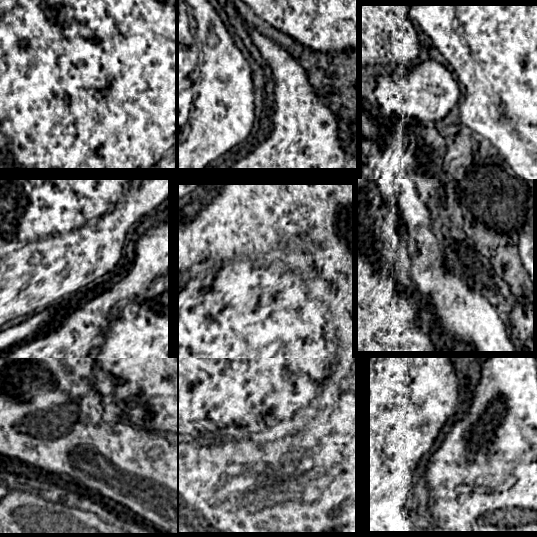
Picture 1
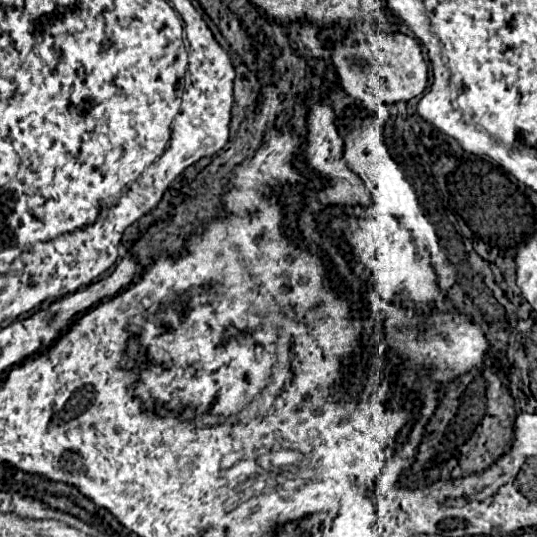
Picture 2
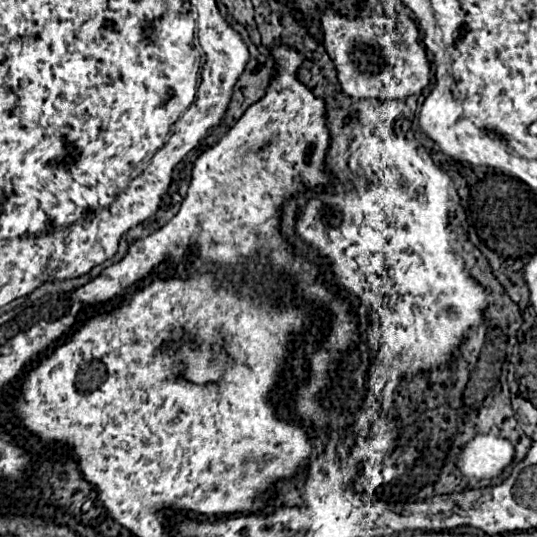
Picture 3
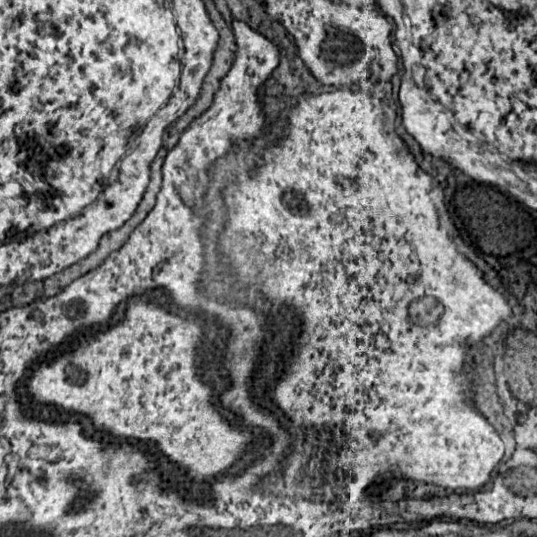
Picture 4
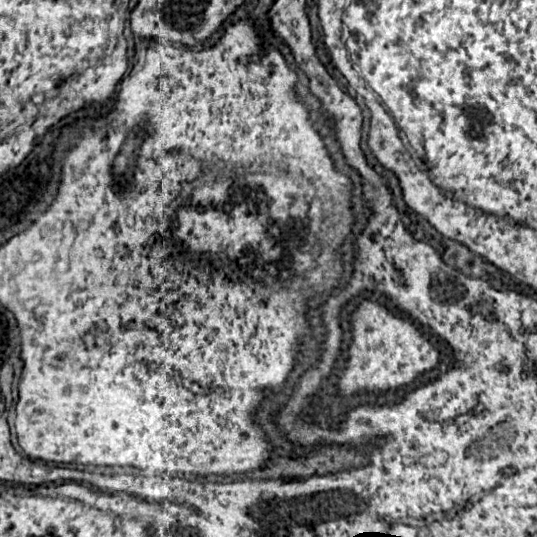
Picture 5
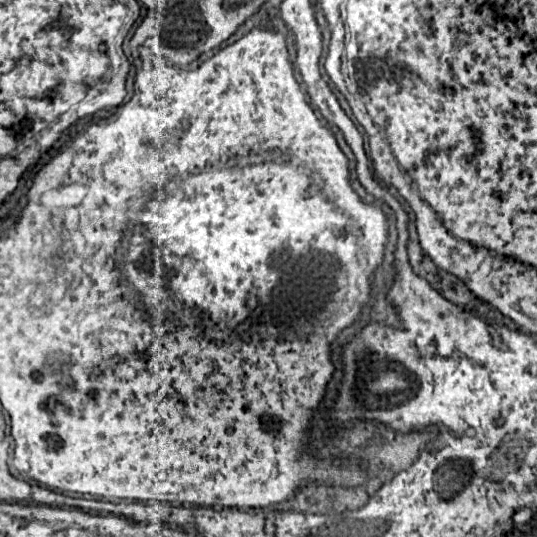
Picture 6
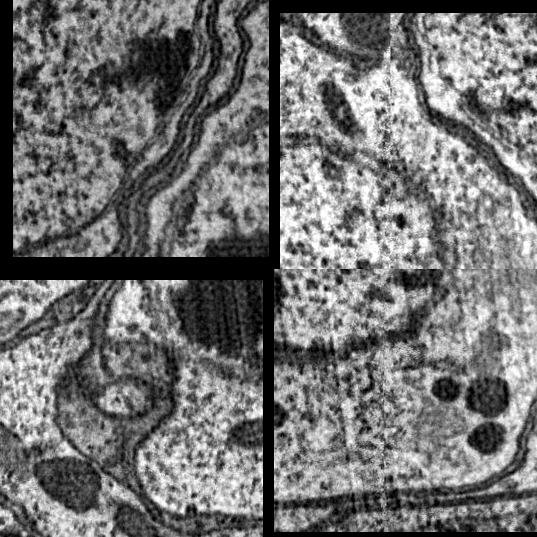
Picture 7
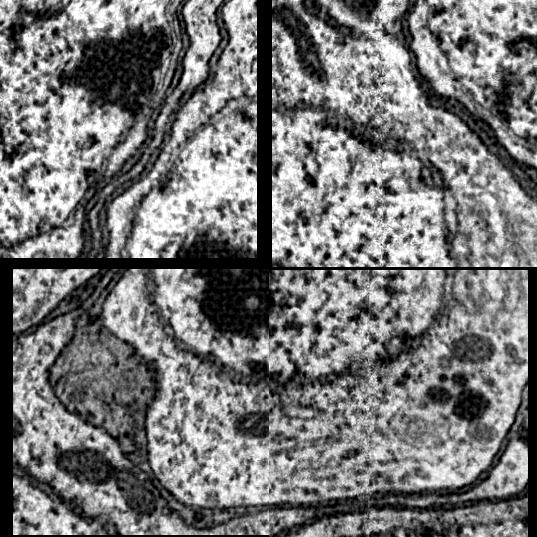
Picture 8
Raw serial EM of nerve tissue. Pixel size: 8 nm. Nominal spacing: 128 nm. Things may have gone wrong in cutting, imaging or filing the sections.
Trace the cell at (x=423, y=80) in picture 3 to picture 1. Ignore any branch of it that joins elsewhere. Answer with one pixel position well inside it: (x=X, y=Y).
(x=428, y=93)

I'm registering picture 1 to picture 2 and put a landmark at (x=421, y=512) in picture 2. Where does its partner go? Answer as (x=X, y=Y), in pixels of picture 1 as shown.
(x=447, y=508)

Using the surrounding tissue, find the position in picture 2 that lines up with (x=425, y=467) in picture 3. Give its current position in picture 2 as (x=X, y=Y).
(x=432, y=463)

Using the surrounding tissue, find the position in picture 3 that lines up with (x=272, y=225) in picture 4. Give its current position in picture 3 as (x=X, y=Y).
(x=295, y=226)

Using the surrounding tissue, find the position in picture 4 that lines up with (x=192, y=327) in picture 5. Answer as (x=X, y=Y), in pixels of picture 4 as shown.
(x=327, y=355)

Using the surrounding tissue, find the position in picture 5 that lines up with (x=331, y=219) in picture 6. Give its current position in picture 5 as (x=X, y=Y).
(x=335, y=188)

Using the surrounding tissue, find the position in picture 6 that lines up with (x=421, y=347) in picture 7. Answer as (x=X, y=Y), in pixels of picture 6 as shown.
(x=120, y=353)

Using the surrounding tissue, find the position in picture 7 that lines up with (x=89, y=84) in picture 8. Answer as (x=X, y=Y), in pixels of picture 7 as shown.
(x=113, y=83)

